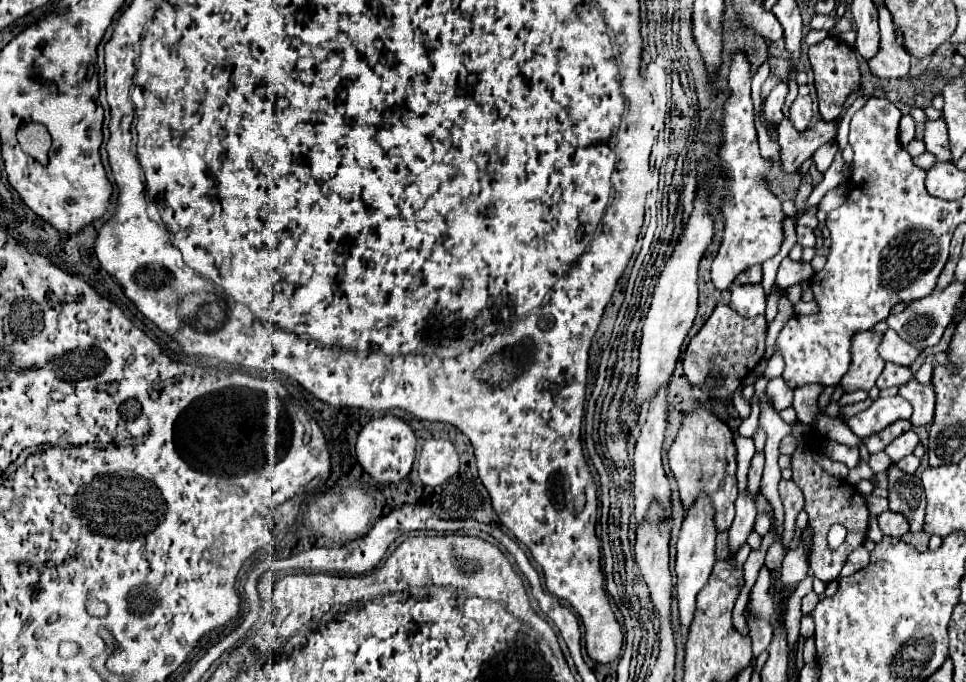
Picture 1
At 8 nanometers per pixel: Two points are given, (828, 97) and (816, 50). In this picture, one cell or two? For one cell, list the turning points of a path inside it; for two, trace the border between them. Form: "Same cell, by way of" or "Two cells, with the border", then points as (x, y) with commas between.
Same cell, by way of (832, 88)

